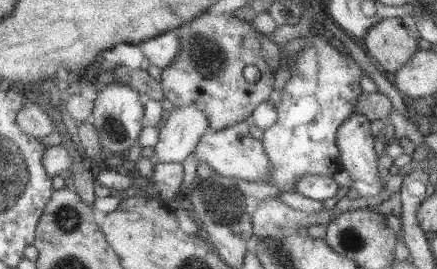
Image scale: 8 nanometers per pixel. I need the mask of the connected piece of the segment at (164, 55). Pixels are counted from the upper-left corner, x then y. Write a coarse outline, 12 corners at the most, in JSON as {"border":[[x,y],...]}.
{"border":[[176,31],[146,39],[143,57],[160,70],[178,54]]}

